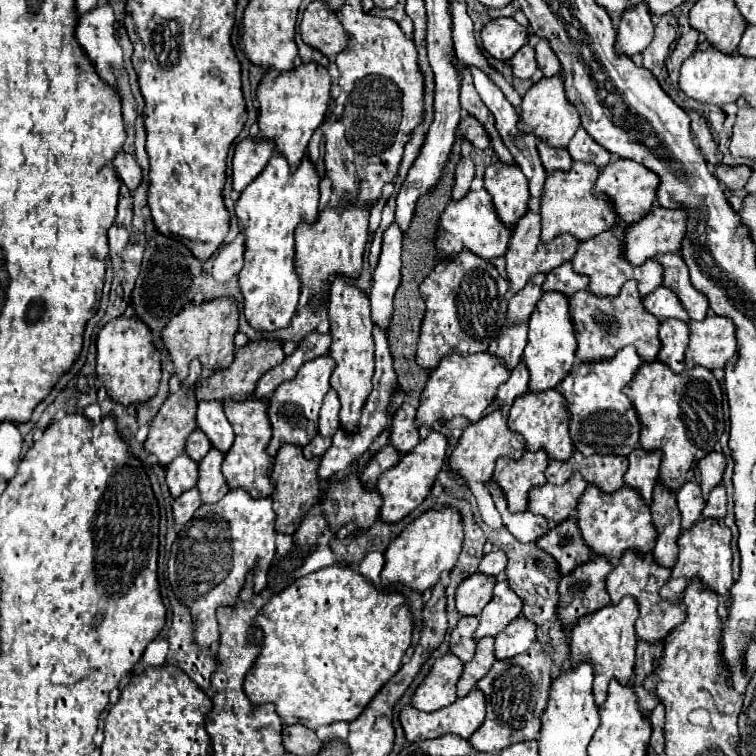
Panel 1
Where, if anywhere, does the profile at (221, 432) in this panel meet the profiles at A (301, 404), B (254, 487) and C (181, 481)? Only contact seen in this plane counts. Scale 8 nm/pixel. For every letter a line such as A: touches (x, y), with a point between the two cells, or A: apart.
A: apart
B: touches (230, 425)
C: apart

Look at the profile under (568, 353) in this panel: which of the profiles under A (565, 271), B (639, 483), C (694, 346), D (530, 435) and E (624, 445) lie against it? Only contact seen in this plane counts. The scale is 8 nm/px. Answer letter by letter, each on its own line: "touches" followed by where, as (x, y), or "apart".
A: touches (557, 291)
B: apart
C: apart
D: touches (541, 391)
E: touches (567, 373)

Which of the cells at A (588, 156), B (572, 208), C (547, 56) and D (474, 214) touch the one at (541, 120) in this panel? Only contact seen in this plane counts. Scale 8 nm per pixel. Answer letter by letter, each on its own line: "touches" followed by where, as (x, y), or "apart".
A: touches (572, 136)
B: touches (551, 145)
C: touches (552, 75)
D: apart

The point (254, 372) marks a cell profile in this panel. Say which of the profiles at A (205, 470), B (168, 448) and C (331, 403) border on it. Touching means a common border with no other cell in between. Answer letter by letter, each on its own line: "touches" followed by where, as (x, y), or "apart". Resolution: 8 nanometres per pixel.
A: apart
B: touches (195, 395)
C: apart

